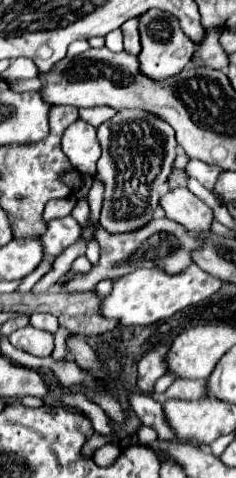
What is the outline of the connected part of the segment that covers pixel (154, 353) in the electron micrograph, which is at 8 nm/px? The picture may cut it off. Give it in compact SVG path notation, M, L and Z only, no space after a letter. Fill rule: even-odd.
M161 345L157 349L147 351L139 361L139 389L145 393L153 391L153 383L165 375L165 351L169 351L169 345Z

